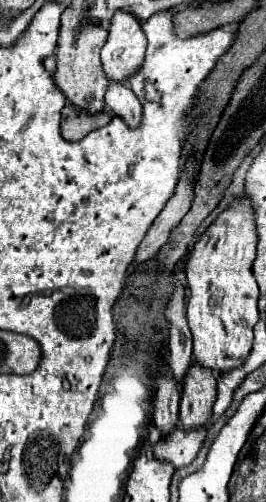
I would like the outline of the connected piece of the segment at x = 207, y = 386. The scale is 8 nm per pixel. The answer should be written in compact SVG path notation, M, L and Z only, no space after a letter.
M196 361L188 367L188 373L182 379L182 395L180 395L180 425L188 429L198 429L212 415L212 405L216 401L216 377L206 367L200 367Z

